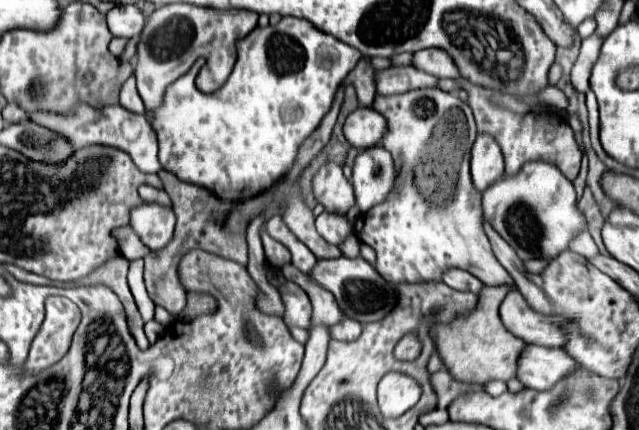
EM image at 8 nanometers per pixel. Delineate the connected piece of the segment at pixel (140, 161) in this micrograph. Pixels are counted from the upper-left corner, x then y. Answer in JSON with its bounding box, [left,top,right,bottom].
[29,103,161,173]

